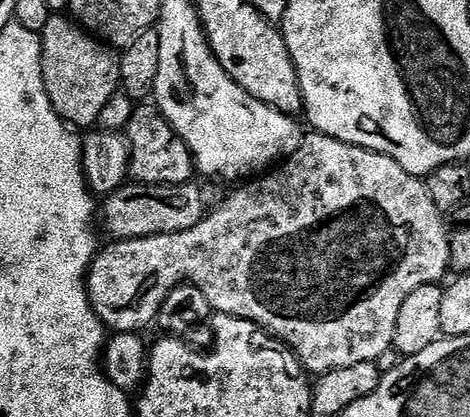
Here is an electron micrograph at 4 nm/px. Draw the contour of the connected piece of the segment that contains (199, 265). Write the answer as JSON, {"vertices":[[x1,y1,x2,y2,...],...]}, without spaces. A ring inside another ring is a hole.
{"vertices":[[308,132,301,137,299,148,287,158,283,165,241,186,244,187,234,191,213,214,212,211,205,213,204,218,198,224,194,224,194,228,186,228,186,232,112,240,107,243,109,246,105,250,103,247,97,253,92,259,92,266,88,269,86,279,88,299,92,310,104,321,109,331,117,334,131,334,143,331,143,326,148,326,151,322,153,325,157,321,168,293,175,286,187,284,196,286,198,292,202,292,202,296,210,300,215,313,229,314,235,318,245,318,256,323,261,330,271,334,273,338,291,350,300,359,305,370,319,376,338,368,350,368,350,364,376,362,382,352,393,349,395,325,398,324,398,314,402,309,403,301,416,288,443,283,444,273,449,273,449,227,446,222,444,226,445,215,434,204,434,200,430,200,427,185,421,179,402,169,390,156,367,150,361,146,339,142,325,134]]}

